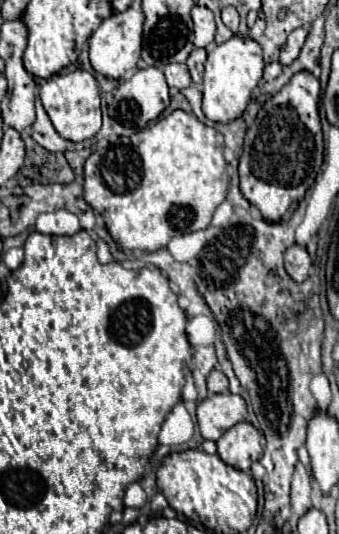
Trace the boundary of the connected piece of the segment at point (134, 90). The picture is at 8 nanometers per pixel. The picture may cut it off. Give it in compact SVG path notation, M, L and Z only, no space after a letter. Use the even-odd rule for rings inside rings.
M147 66L145 70L137 70L133 76L129 76L117 90L113 96L113 104L109 106L109 116L113 120L117 120L121 126L125 128L133 128L133 130L141 130L145 128L149 122L157 120L157 116L169 106L169 94L167 94L167 82L165 76L159 68L155 66Z

